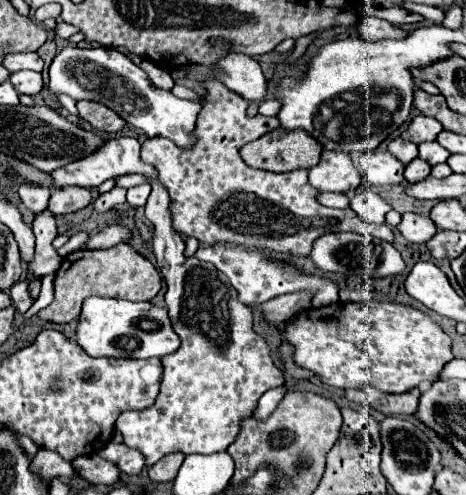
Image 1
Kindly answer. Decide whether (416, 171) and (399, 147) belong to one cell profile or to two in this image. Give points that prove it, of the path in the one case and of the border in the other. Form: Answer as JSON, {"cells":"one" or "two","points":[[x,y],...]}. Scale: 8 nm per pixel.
{"cells":"two","points":[[405,166],[408,163],[410,163],[410,161],[419,158]]}

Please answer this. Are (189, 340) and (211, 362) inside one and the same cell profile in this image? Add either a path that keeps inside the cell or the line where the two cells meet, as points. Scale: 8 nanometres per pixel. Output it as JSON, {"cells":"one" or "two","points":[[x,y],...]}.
{"cells":"one","points":[[206,346]]}

